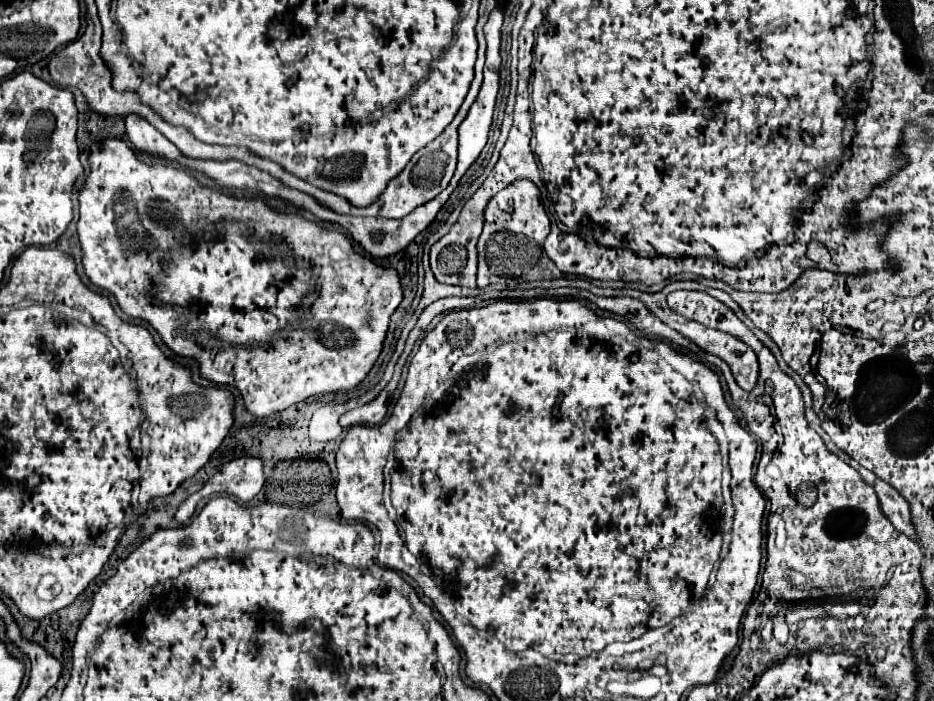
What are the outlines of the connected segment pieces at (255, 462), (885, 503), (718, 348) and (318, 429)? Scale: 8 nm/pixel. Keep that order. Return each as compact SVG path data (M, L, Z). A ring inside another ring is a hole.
M242 456L237 460L227 462L221 472L217 472L199 492L191 494L177 510L175 520L179 524L189 522L189 518L193 516L197 504L203 498L209 498L213 494L221 494L221 496L233 496L241 502L249 502L253 496L259 494L259 490L263 488L263 462L258 457Z
M857 466L855 470L863 476L863 480L865 480L867 484L871 484L871 486L875 488L875 492L877 492L877 496L879 496L881 510L883 510L883 514L891 520L891 524L893 524L899 532L903 532L905 536L909 536L911 540L917 540L917 532L915 532L913 526L911 526L909 502L907 502L893 486L889 486L889 484L883 482L883 480L879 480L873 472L869 472L869 470L861 468L861 466Z
M655 308L653 314L655 314L657 318L661 318L661 322L665 322L665 324L669 324L671 328L675 328L677 332L681 332L681 334L683 334L685 338L689 338L691 342L695 342L701 350L723 358L723 360L729 364L729 368L731 368L735 380L739 382L739 386L741 386L743 390L753 390L753 386L755 386L755 382L757 382L757 378L759 378L759 366L757 366L757 356L755 356L755 352L753 352L745 342L741 342L739 338L735 338L735 336L731 336L731 334L723 334L723 332L719 332L719 330L711 330L711 328L699 324L699 322L685 320L683 316L679 316L677 312L673 312L671 308L667 308L667 310Z
M347 404L341 406L321 406L315 410L311 422L309 422L309 438L317 442L327 442L327 440L337 440L343 432L339 426L339 416L347 410Z

